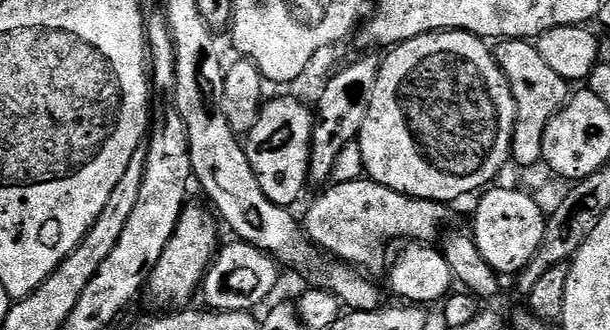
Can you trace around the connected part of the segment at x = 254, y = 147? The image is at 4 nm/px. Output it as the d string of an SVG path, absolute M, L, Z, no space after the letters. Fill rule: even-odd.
M278 97L275 101L267 100L262 106L262 114L256 119L256 127L245 138L244 148L248 155L248 163L252 163L252 171L256 171L256 179L260 183L260 191L272 203L294 207L306 189L306 181L310 176L310 149L312 148L312 135L314 134L315 114L302 101L294 97Z

